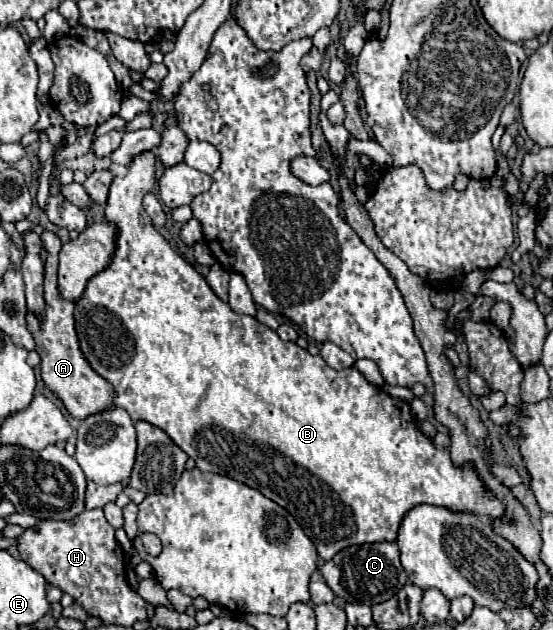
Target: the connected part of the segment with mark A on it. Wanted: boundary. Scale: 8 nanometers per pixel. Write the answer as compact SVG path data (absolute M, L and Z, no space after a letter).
M44 230L44 234L40 236L46 250L50 252L48 260L46 260L46 278L44 278L44 300L46 300L46 310L44 310L44 316L42 320L34 320L34 316L26 316L28 320L28 330L32 332L34 340L36 340L36 352L40 354L42 362L40 362L40 368L42 368L42 380L46 382L46 386L56 392L60 396L60 400L64 402L66 410L82 420L90 414L96 414L96 412L102 412L106 408L112 406L112 396L114 396L114 390L112 386L102 378L98 376L90 364L86 364L80 348L78 348L78 338L76 338L76 332L74 332L74 302L68 302L68 300L62 300L58 296L58 288L56 288L56 268L58 268L58 252L60 252L60 238L54 234L54 232L48 232Z

